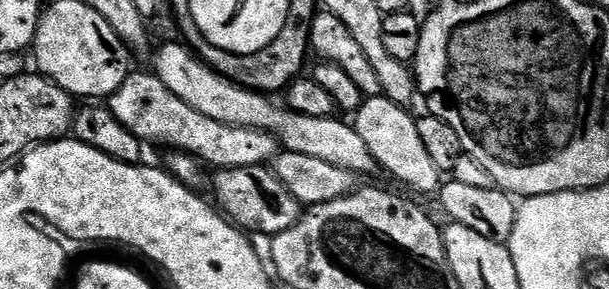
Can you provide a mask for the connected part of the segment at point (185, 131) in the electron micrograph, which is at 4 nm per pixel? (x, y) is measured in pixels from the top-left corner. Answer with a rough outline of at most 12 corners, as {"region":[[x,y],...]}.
{"region":[[153,72],[108,109],[143,143],[210,168],[269,163],[275,139],[196,112]]}

